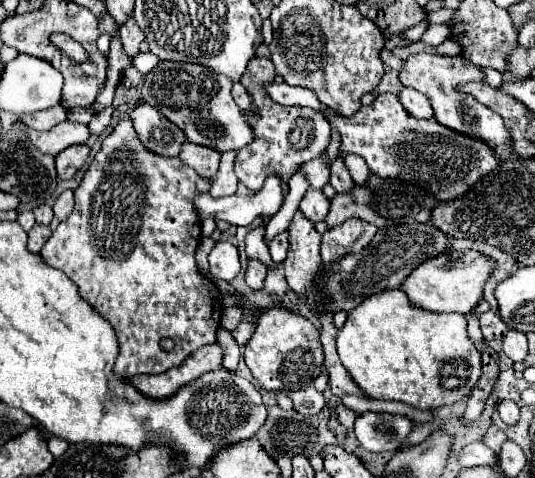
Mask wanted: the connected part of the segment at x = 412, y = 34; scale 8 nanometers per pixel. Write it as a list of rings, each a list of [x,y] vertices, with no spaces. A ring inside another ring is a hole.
[[[423,20],[419,26],[409,28],[401,34],[397,34],[397,36],[399,36],[399,38],[407,38],[407,40],[417,42],[417,40],[421,40],[421,34],[423,34],[425,30],[427,30],[427,20]]]

